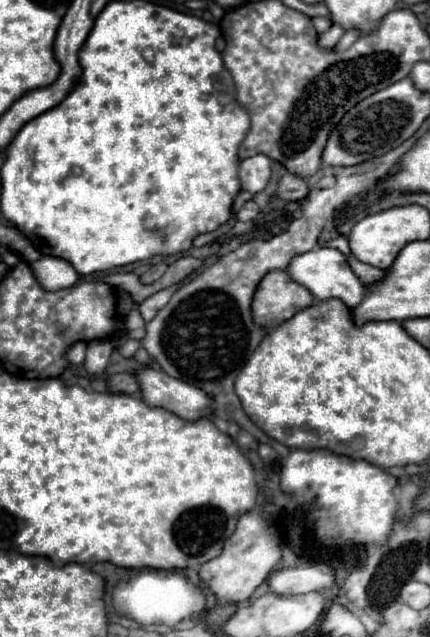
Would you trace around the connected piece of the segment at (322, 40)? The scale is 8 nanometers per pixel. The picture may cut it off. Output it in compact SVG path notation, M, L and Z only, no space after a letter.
M333 24L327 32L323 32L323 34L319 34L319 38L317 38L317 44L319 44L319 48L323 48L323 50L329 50L329 48L333 48L335 46L335 42L343 36L343 28L339 28L337 24Z

